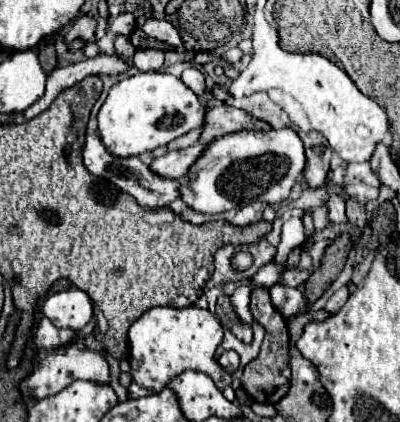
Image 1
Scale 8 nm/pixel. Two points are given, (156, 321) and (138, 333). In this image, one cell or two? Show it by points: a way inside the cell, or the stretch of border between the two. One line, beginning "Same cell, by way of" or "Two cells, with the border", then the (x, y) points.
Same cell, by way of (147, 328)

